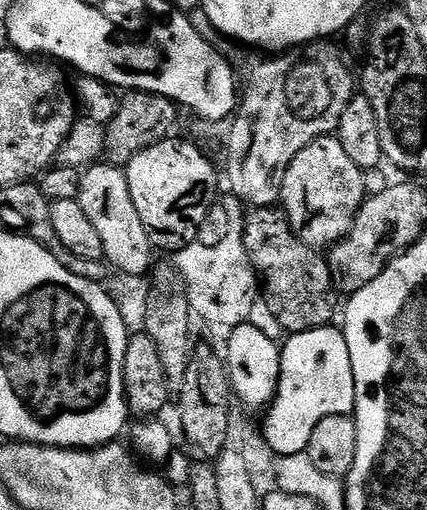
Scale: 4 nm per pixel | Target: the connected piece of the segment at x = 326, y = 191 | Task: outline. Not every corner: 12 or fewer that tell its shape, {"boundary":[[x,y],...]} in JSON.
{"boundary":[[334,135],[296,153],[280,207],[304,245],[346,238],[368,198]]}

